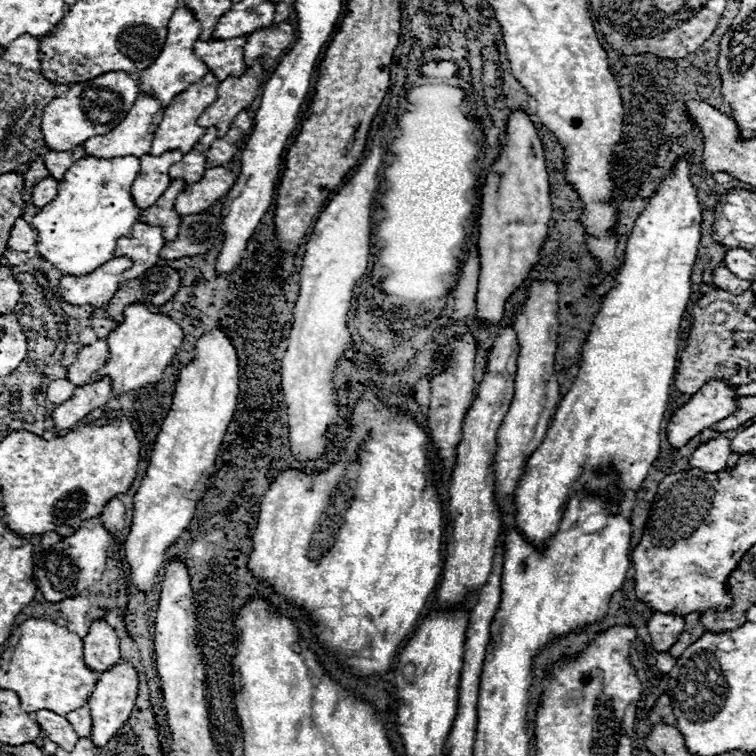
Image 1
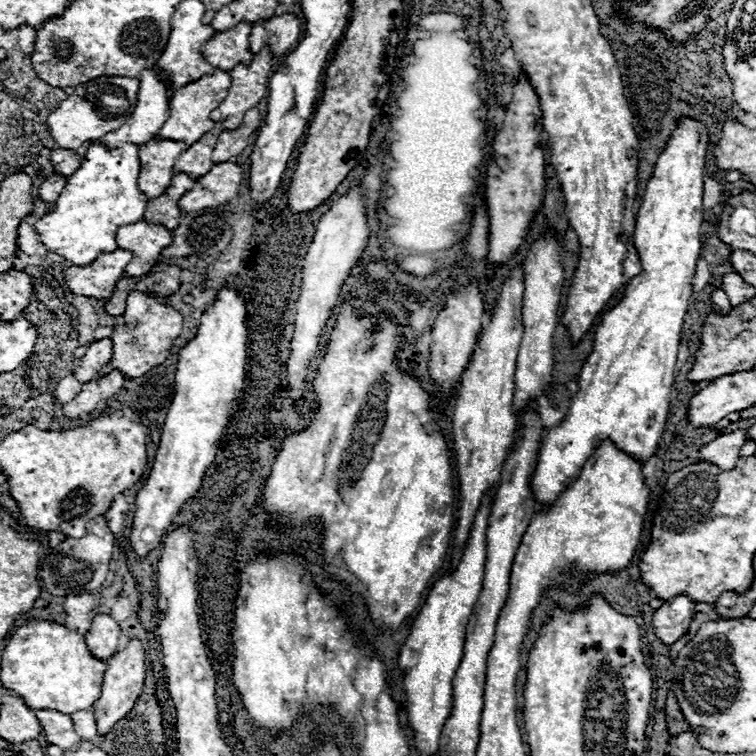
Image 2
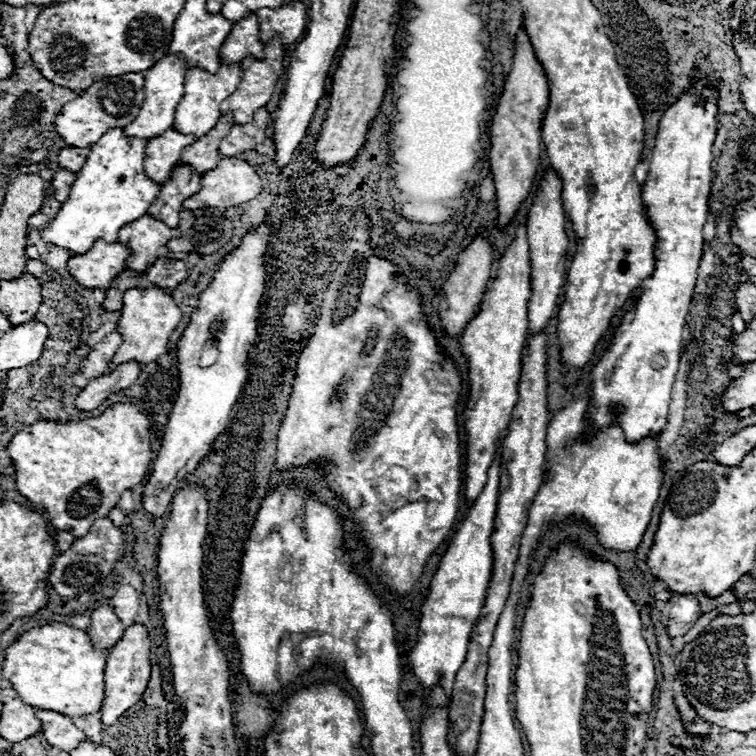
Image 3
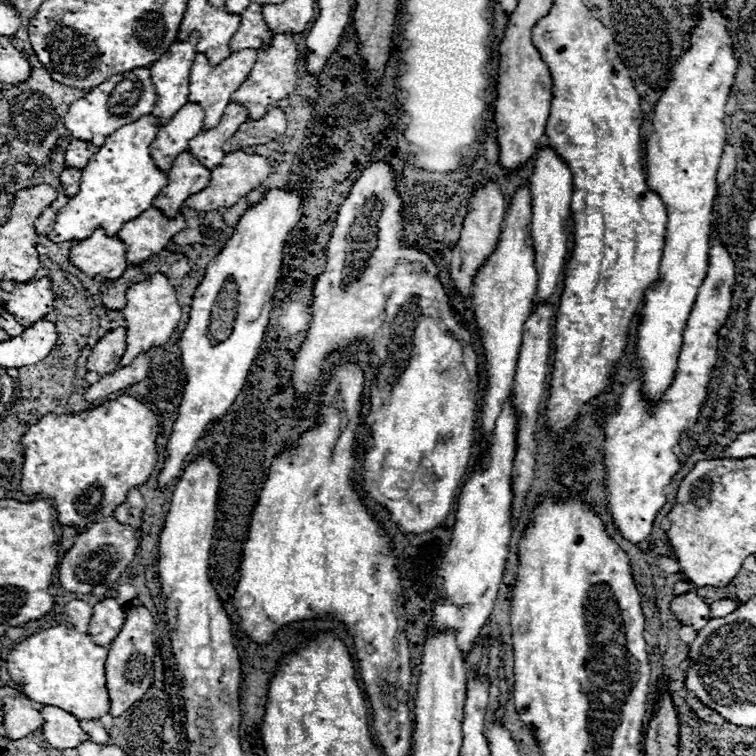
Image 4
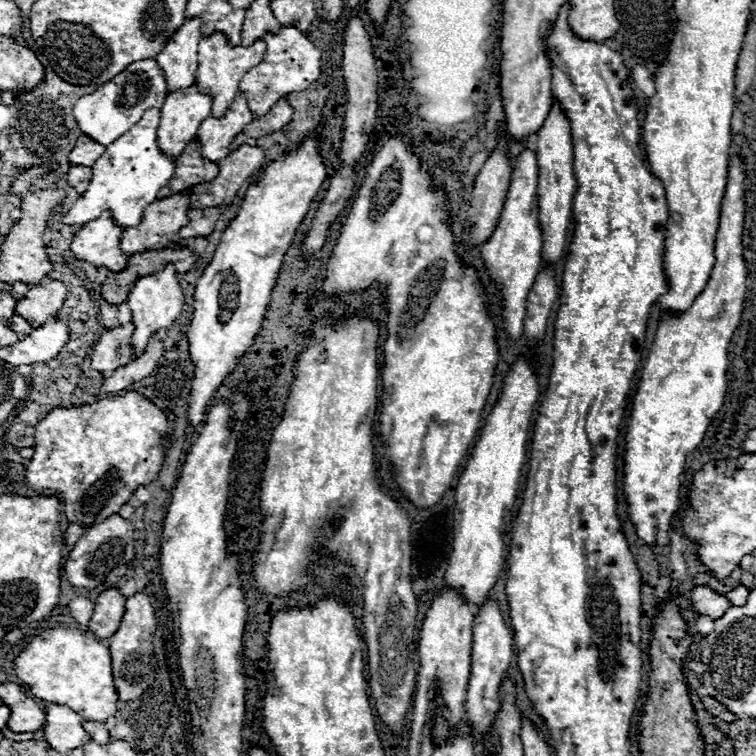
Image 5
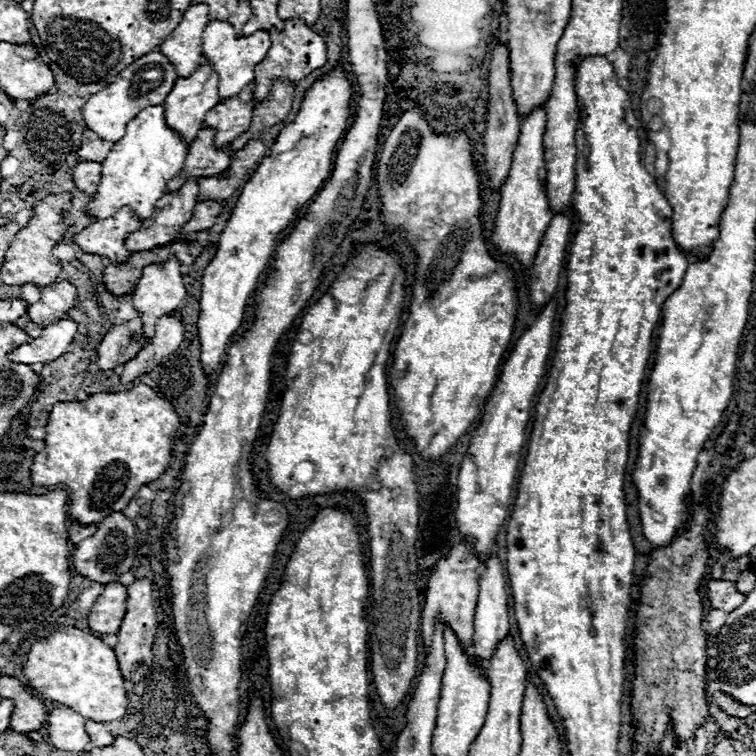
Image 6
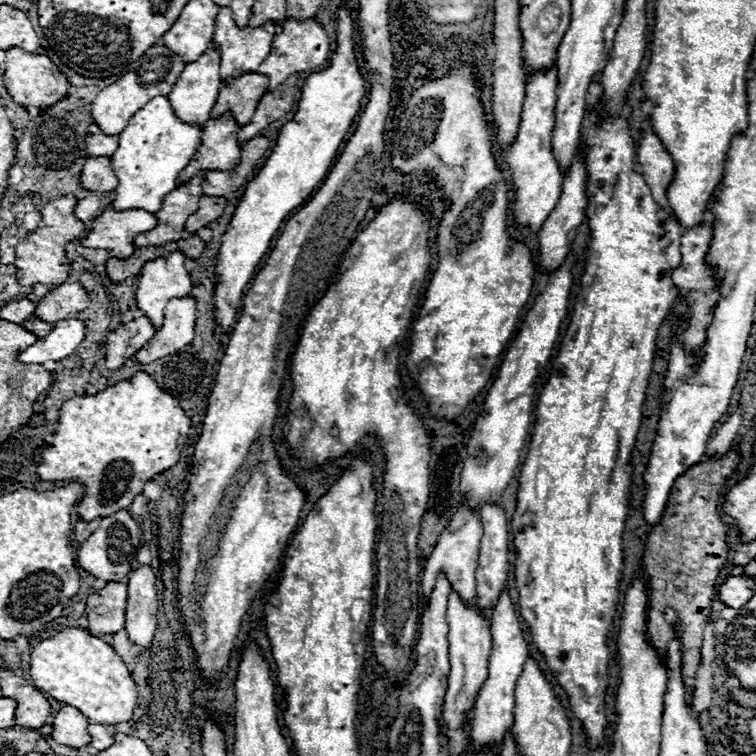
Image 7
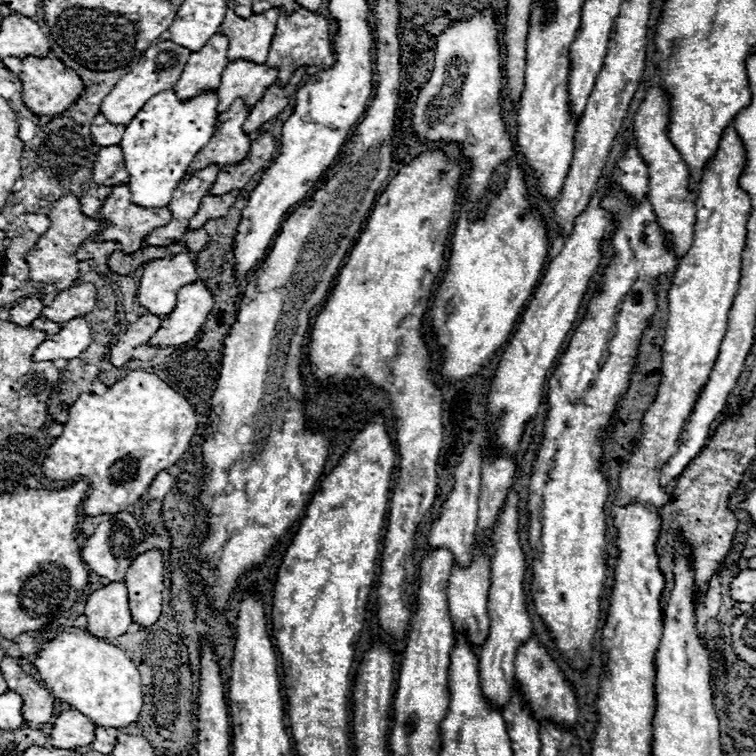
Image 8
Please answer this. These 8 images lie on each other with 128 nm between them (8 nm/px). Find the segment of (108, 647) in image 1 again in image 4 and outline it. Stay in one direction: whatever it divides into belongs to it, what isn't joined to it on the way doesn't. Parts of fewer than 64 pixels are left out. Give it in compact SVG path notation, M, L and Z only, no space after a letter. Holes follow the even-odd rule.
M104 598L98 604L94 604L88 634L96 644L110 646L110 642L118 636L122 624L124 624L124 608L116 602L116 598Z

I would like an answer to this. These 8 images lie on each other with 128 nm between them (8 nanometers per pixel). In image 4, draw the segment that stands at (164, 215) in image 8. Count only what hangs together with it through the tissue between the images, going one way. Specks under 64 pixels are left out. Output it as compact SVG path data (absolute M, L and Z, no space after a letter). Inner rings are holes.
M96 228L88 240L74 244L68 258L76 268L92 278L102 276L114 280L128 268L124 244L118 240L118 236L106 236L102 228Z

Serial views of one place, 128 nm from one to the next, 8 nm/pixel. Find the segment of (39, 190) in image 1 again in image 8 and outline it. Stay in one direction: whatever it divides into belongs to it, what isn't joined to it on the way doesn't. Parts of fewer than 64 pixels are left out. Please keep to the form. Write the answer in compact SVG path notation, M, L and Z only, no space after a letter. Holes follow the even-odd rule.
M118 144L100 148L96 166L94 166L94 182L104 184L104 186L116 186L128 180L122 148Z

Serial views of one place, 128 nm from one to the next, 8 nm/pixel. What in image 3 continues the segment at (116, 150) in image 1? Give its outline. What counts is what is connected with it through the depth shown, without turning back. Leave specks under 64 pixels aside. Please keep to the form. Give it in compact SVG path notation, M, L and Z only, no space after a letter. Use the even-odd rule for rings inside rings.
M168 54L168 56L164 56L164 60L160 60L160 64L156 64L156 68L148 70L148 72L142 72L142 74L146 78L144 104L140 108L140 116L136 116L136 120L132 124L128 124L124 128L124 132L126 132L126 136L154 138L154 136L160 136L162 132L166 132L174 124L176 106L180 104L180 100L184 96L184 78L186 78L184 56Z

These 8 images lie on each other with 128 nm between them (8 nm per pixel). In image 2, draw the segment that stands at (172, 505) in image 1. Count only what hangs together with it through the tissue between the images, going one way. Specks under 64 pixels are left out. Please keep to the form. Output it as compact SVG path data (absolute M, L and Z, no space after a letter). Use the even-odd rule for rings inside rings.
M236 284L218 290L214 304L202 312L196 336L178 352L172 406L162 426L162 438L152 470L136 496L130 542L140 558L162 542L172 518L180 512L180 506L198 492L204 472L214 462L218 438L228 424L232 402L244 388L244 366L248 360L246 316L246 300L242 292L236 290Z

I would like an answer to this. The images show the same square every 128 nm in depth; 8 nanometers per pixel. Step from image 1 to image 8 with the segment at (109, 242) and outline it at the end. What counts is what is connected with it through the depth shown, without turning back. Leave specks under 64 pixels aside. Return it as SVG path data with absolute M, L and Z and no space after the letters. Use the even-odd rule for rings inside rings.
M164 90L144 104L136 118L126 126L120 142L130 174L128 186L134 204L144 208L162 208L172 200L172 194L186 176L190 162L214 136L218 118L216 106L216 90L204 90L190 100L178 100L174 90Z

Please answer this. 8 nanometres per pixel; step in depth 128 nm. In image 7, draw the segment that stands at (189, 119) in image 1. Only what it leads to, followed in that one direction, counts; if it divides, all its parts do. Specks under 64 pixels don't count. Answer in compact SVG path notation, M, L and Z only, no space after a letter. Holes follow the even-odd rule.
M222 8L222 12L218 14L216 20L216 32L212 38L212 44L220 48L220 76L222 80L238 76L242 72L256 72L258 66L262 64L262 60L270 54L270 46L272 46L272 38L274 38L274 22L268 24L260 24L256 28L238 28L234 18L232 18L232 10L230 8Z

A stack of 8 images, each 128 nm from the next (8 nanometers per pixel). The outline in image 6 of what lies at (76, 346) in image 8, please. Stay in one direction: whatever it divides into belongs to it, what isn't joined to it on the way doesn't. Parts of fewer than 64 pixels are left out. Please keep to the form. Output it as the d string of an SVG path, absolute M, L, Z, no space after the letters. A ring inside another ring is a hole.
M70 318L58 320L54 324L48 324L40 338L34 338L28 344L22 344L16 350L12 350L8 358L18 364L34 364L34 362L46 364L68 352L68 346L72 344L76 332L78 324L74 320Z

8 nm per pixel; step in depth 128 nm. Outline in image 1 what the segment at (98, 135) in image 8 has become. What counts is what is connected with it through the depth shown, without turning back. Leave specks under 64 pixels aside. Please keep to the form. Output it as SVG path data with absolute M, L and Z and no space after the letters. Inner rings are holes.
M76 146L72 150L68 150L68 152L54 152L54 150L50 150L48 156L46 156L46 168L48 168L48 172L50 172L52 178L62 180L64 174L66 174L66 170L76 160L80 160L82 156L84 156L84 146Z

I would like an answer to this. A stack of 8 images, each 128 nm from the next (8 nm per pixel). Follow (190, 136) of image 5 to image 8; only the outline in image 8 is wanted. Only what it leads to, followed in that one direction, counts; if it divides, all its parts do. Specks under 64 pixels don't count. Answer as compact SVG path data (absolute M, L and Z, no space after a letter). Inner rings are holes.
M224 34L212 36L200 52L192 52L180 80L176 82L174 90L180 100L188 100L202 90L218 88L222 70L230 64L228 60L228 38Z

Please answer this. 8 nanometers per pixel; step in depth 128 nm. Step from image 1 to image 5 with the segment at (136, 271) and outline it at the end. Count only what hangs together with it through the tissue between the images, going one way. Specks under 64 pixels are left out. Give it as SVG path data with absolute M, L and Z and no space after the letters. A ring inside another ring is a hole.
M190 190L156 200L156 204L148 206L148 212L138 226L126 228L122 232L122 252L126 256L132 256L134 252L166 248L170 238L176 236L178 230L188 224L188 210Z

